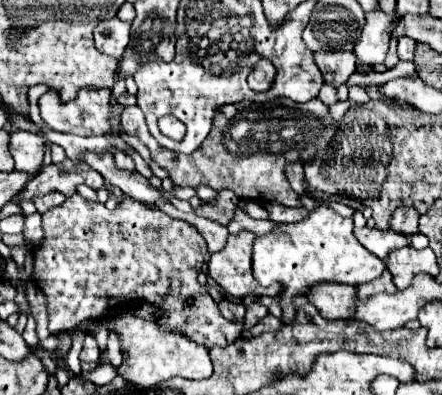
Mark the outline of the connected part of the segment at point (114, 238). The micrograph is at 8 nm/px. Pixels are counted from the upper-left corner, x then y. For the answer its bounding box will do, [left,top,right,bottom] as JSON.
[33,194,245,348]

